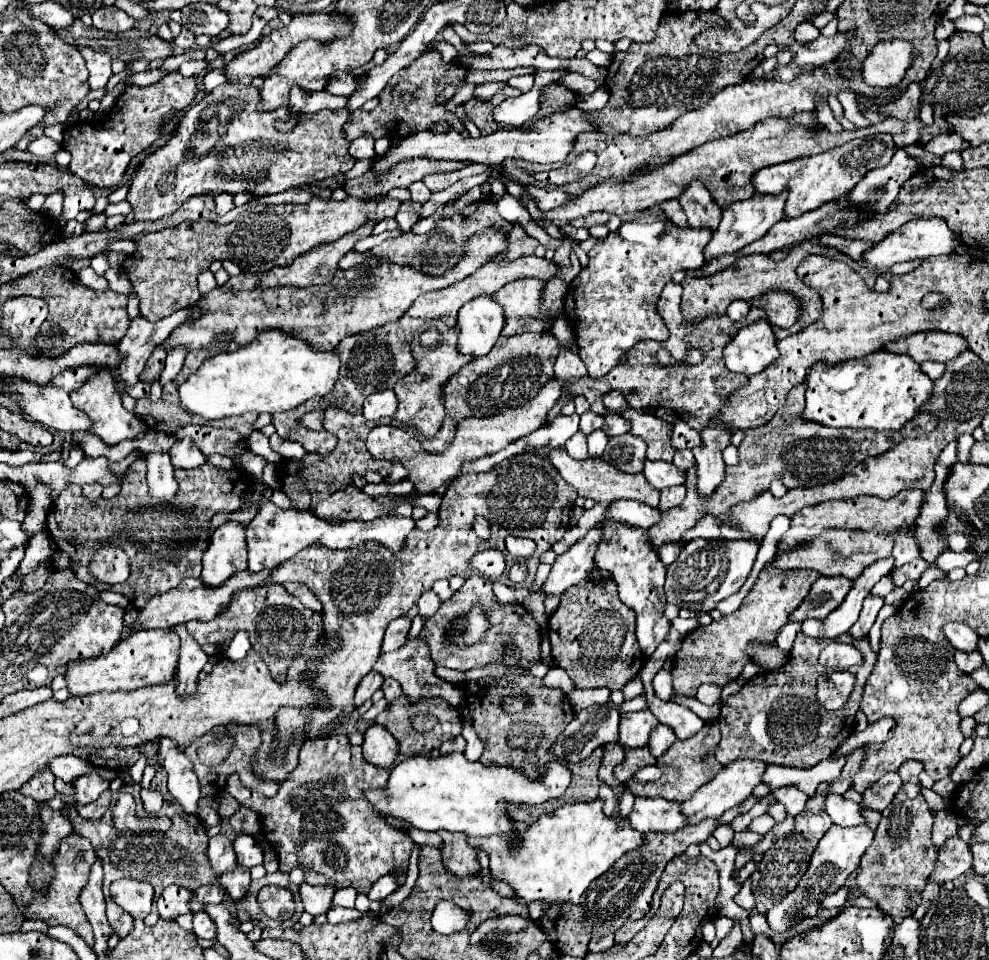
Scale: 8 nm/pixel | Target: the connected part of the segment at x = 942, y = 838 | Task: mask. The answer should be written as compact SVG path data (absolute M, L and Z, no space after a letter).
M937 811L933 815L933 819L935 819L935 825L933 825L933 843L937 847L941 847L947 839L957 835L959 825L957 825L955 815L949 813L949 811Z

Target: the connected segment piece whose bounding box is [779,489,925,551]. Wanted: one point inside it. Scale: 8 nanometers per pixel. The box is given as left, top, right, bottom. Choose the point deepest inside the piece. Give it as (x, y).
(882, 515)

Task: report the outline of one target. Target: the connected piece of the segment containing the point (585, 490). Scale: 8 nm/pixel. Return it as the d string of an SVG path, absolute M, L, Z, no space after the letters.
M551 445L533 447L529 451L539 455L541 459L547 459L559 471L559 475L569 485L573 485L577 489L577 493L581 497L591 497L595 501L607 501L607 503L609 501L617 501L617 499L637 499L637 501L649 503L651 507L657 507L657 503L659 503L659 491L649 487L641 473L639 475L627 475L627 473L619 471L615 465L607 463L605 459L601 459L601 457L587 457L587 459L579 461L579 459L573 459L563 447L551 447Z

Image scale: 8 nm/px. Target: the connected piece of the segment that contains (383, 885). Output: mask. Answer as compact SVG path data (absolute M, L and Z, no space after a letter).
M393 871L393 875L383 875L381 879L377 879L375 883L373 883L373 887L371 887L371 891L367 893L367 897L371 899L371 901L381 901L381 899L385 899L389 893L393 893L397 887L399 887L399 877L401 877L403 873L399 873L399 871Z

